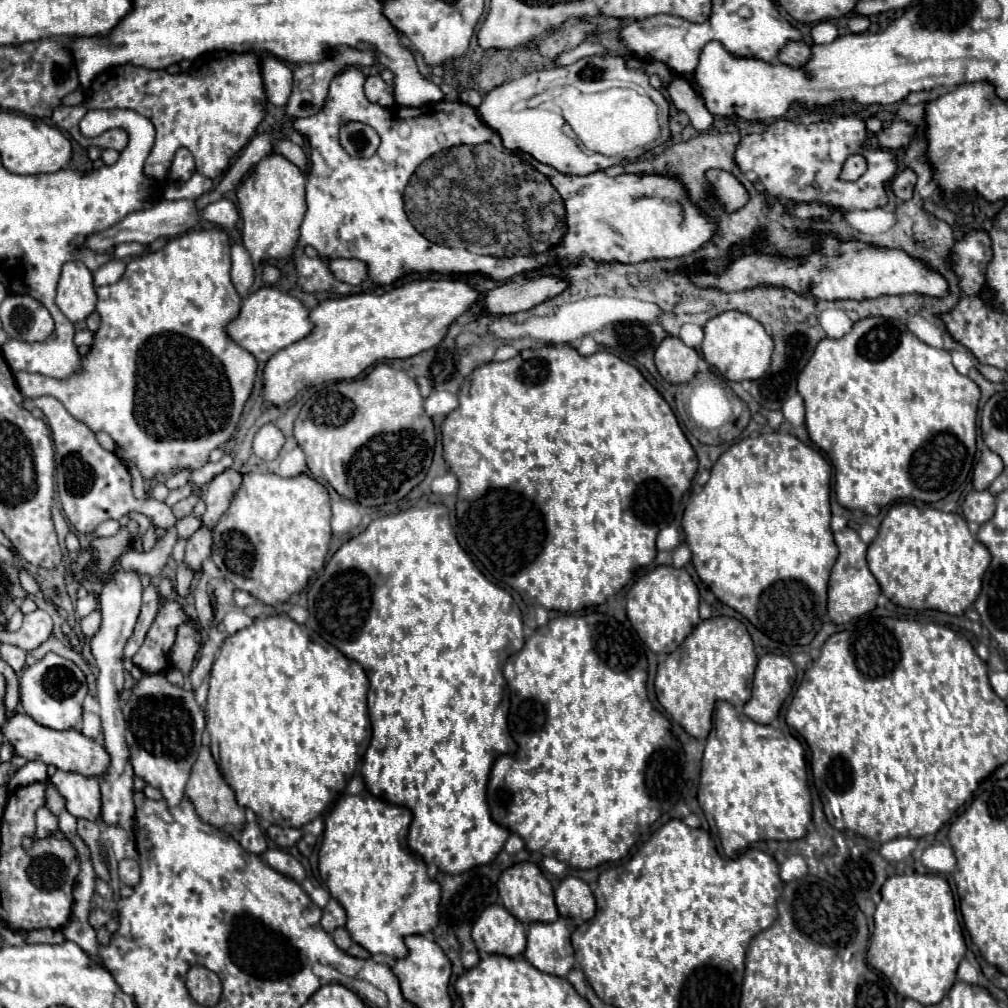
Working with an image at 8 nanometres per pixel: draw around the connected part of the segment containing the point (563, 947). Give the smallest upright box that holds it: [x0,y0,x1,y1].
[525,917,575,977]

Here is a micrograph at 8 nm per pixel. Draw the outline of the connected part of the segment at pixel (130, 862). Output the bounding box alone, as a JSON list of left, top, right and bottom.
[119,859,141,887]

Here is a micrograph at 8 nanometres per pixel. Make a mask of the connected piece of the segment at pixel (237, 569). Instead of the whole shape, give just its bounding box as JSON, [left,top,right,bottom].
[211,473,331,605]

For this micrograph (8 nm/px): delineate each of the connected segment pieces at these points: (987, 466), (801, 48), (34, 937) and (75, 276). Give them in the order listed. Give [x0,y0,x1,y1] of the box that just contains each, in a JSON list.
[[973,449,1003,491],[779,41,811,69],[25,929,65,945],[55,261,97,323]]

